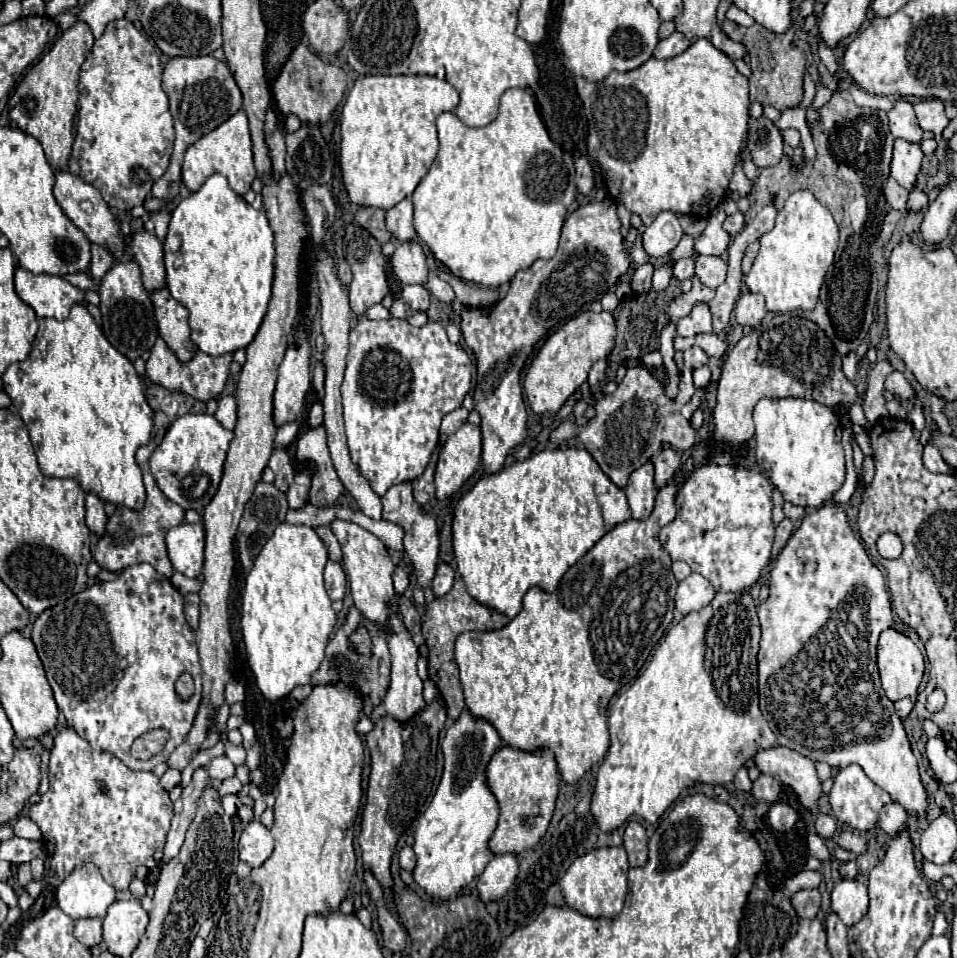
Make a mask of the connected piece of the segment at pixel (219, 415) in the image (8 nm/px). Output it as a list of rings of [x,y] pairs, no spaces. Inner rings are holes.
[[[232,396],[220,398],[214,416],[226,430],[232,430],[236,426],[236,400]]]

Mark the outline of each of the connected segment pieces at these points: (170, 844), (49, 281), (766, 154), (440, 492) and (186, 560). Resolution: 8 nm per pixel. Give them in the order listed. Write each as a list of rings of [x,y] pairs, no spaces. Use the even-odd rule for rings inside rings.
[[[198,768],[192,776],[192,782],[182,790],[180,798],[174,802],[174,818],[172,818],[170,832],[164,846],[164,858],[162,858],[164,862],[168,862],[170,858],[174,858],[174,854],[178,854],[184,842],[184,834],[194,818],[194,806],[196,806],[198,794],[202,792],[202,786],[206,786],[206,782],[212,784],[212,778],[208,776],[204,768]]]
[[[18,266],[14,272],[14,284],[20,300],[32,306],[36,310],[36,316],[64,320],[72,304],[76,302],[84,304],[82,290],[60,276],[32,274]]]
[[[768,118],[750,120],[748,128],[748,150],[752,156],[752,162],[758,168],[768,168],[780,162],[782,158],[782,136],[780,130],[776,130],[774,122]]]
[[[466,422],[454,434],[448,436],[440,450],[434,484],[436,498],[444,500],[460,490],[460,486],[476,472],[480,466],[480,428]]]
[[[180,524],[166,534],[172,568],[188,578],[198,578],[204,564],[204,528],[202,524]]]

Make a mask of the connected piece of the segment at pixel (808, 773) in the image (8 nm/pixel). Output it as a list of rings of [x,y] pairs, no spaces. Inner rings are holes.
[[[774,746],[770,750],[760,750],[746,766],[756,764],[762,774],[778,776],[784,784],[788,784],[800,798],[802,806],[816,814],[818,812],[818,800],[822,796],[822,782],[816,774],[816,766],[810,758],[786,750],[784,746]]]

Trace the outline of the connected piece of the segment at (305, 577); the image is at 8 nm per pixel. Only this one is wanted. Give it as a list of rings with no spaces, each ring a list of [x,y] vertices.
[[[280,524],[274,534],[266,540],[260,554],[256,556],[242,592],[242,636],[246,644],[248,666],[256,676],[256,684],[264,698],[278,700],[288,696],[296,686],[310,684],[310,676],[318,670],[326,642],[336,624],[336,612],[324,590],[324,566],[328,562],[328,550],[310,526]]]

